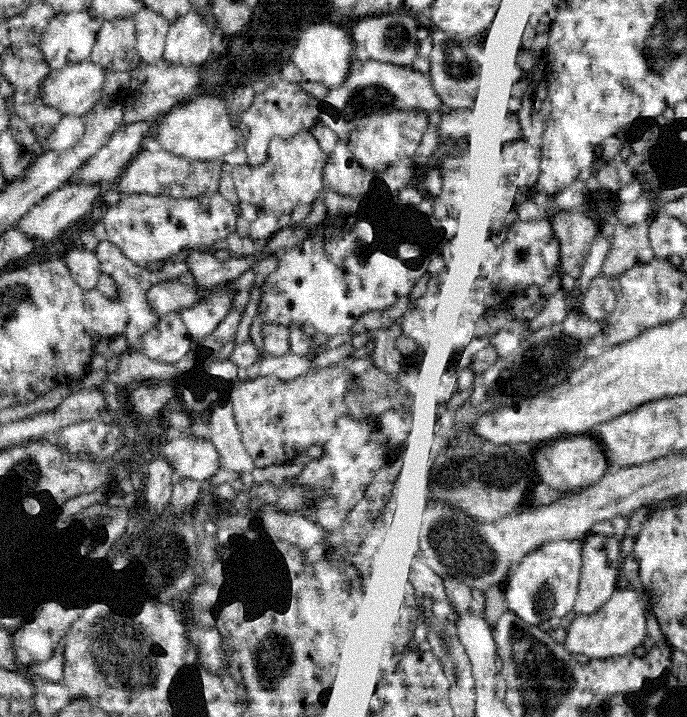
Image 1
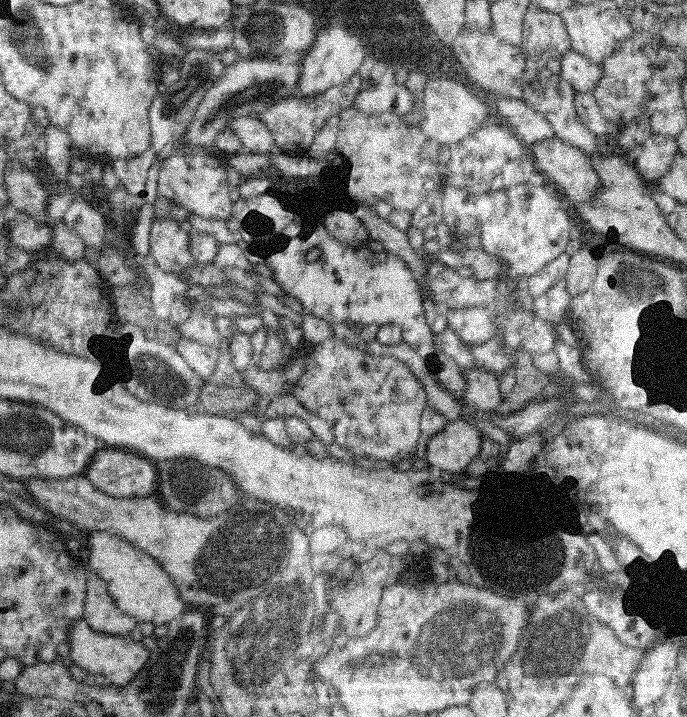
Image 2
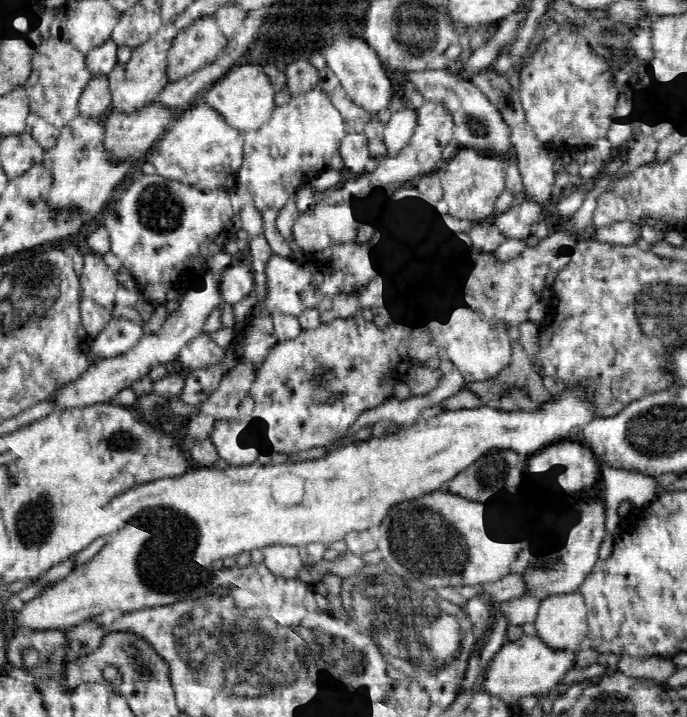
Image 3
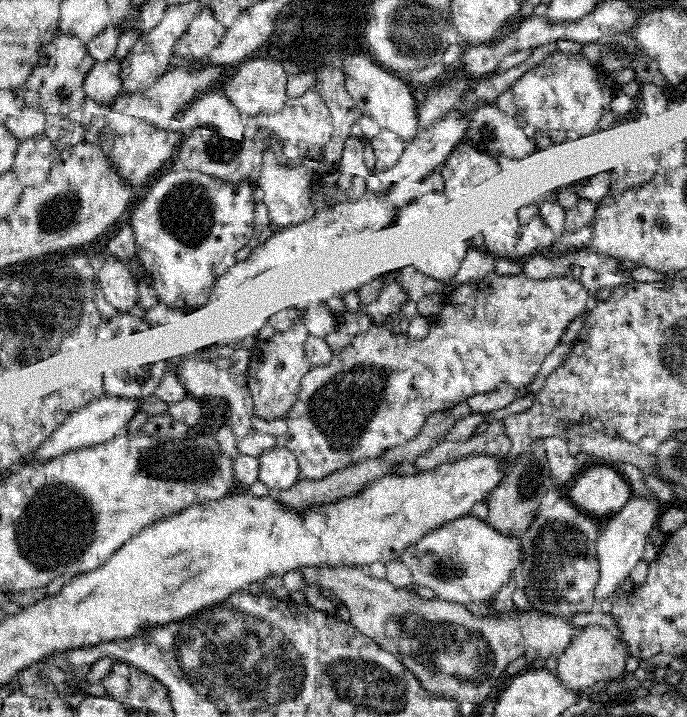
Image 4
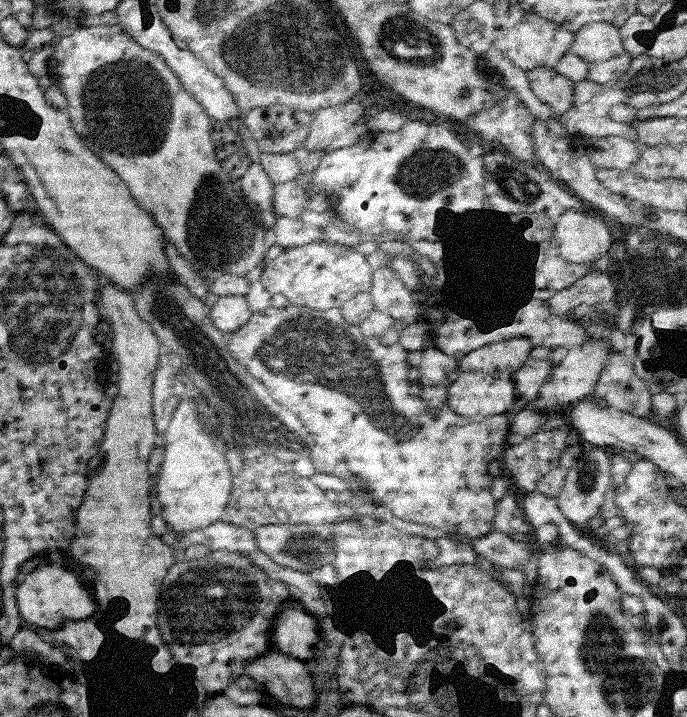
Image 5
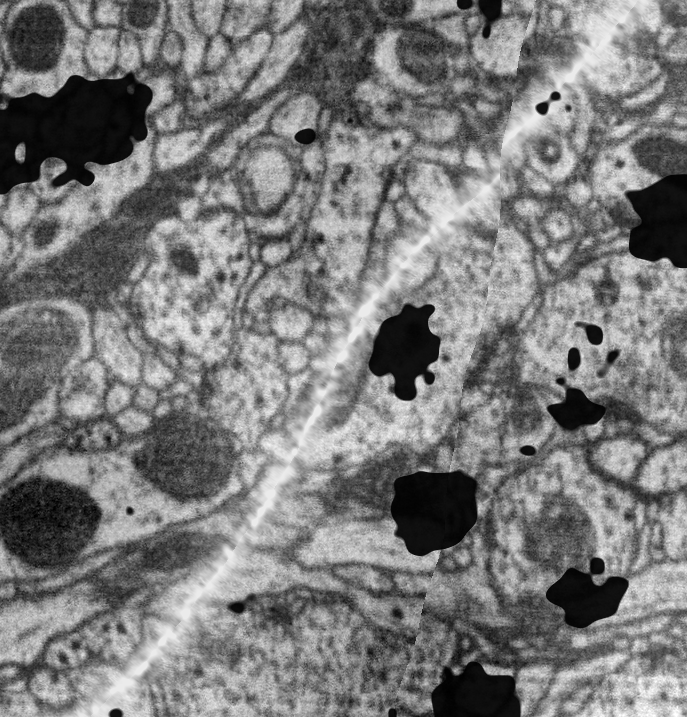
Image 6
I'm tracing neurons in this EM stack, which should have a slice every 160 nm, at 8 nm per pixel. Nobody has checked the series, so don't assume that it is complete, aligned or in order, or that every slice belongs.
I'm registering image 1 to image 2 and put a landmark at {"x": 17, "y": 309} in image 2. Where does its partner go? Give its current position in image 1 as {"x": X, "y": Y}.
{"x": 686, "y": 299}

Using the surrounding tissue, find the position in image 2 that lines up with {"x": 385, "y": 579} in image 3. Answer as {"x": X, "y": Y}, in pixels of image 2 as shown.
{"x": 289, "y": 587}

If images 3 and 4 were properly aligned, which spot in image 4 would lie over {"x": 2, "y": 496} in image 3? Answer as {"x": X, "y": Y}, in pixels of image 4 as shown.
{"x": 10, "y": 510}

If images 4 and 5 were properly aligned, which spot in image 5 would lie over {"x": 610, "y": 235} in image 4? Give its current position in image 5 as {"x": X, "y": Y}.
{"x": 555, "y": 579}

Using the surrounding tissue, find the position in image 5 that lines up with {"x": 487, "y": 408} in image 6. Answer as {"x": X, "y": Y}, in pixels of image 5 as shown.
{"x": 311, "y": 509}

